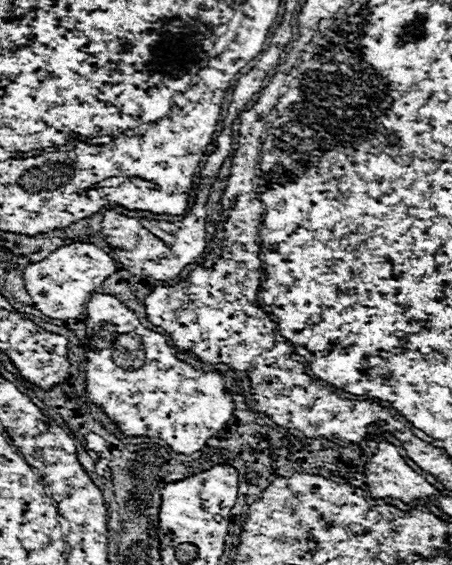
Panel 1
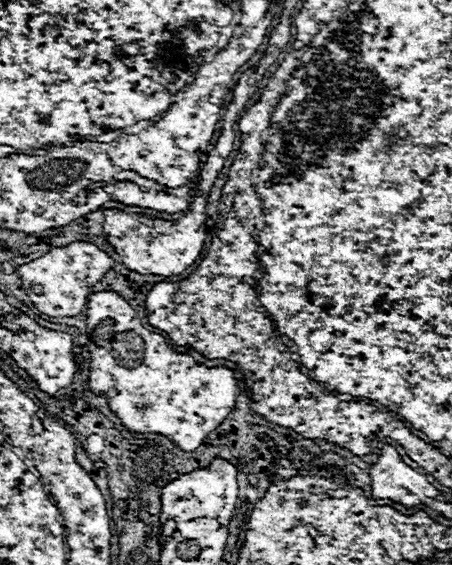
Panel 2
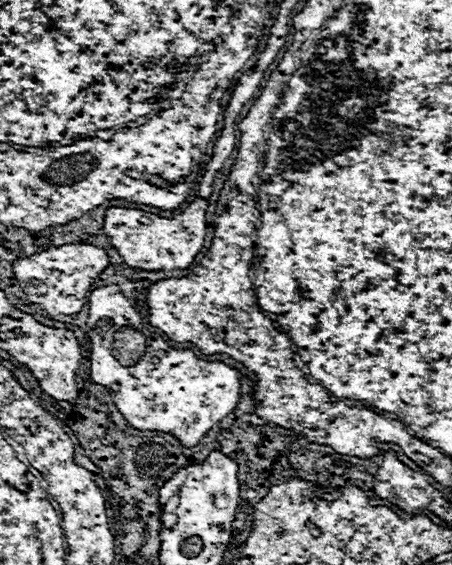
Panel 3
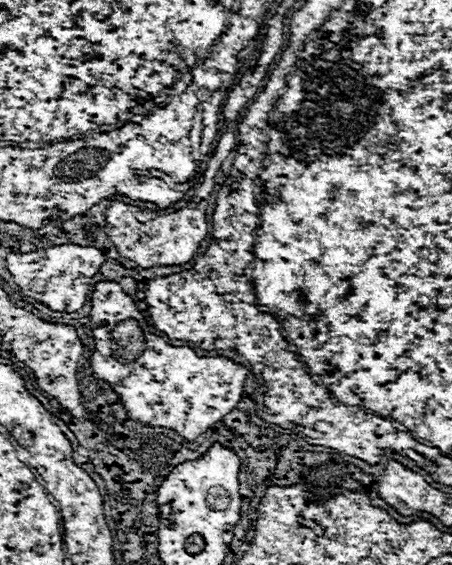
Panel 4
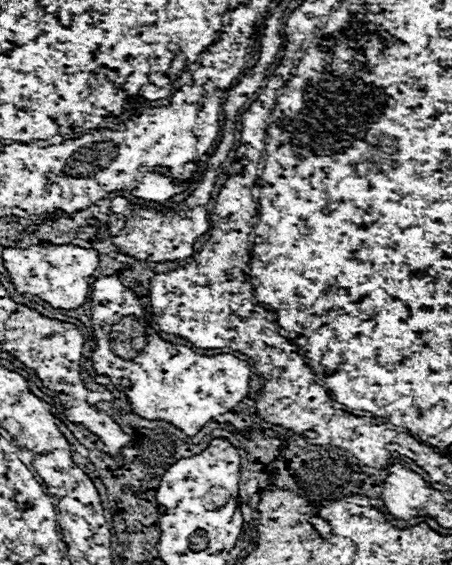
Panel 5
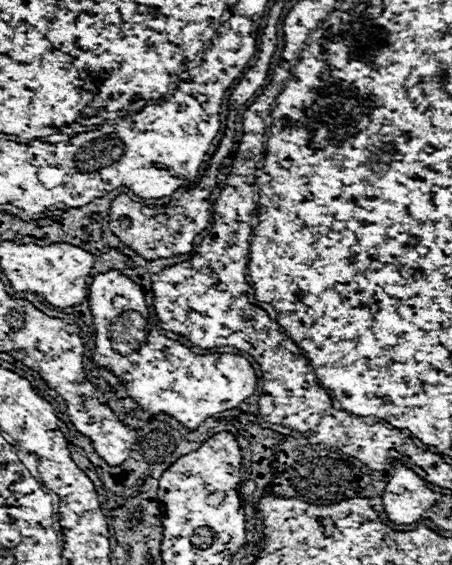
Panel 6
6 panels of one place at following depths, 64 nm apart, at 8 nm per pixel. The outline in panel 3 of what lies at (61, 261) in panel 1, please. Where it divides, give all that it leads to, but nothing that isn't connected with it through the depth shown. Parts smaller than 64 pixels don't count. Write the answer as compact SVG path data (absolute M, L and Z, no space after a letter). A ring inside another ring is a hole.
M64 244L60 248L48 248L42 250L30 258L12 260L12 272L26 292L30 302L40 304L42 310L48 314L78 314L84 304L88 304L90 286L100 276L100 272L108 266L110 258L102 248L96 248L92 244Z

